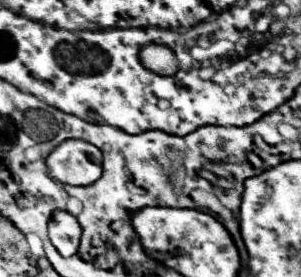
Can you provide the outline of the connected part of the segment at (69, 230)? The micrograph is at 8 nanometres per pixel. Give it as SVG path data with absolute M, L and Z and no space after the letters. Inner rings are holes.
M54 211L48 223L48 235L52 245L62 257L72 257L78 251L82 227L78 219L68 211Z

